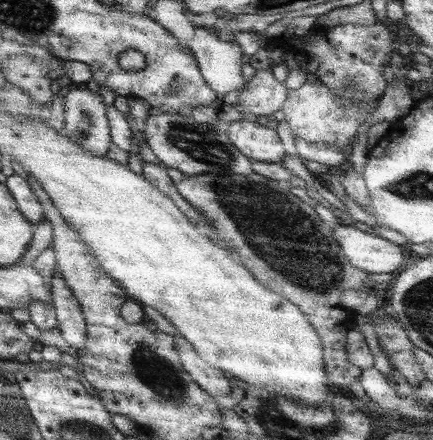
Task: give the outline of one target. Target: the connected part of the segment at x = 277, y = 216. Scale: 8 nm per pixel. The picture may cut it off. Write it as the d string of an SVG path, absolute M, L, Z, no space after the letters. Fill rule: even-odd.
M174 168L165 169L173 180L178 194L212 224L212 232L218 244L230 248L232 254L236 252L242 258L240 262L260 284L277 292L305 313L321 338L325 369L331 385L342 389L359 380L363 370L348 360L346 348L348 331L356 326L354 312L344 308L342 316L340 296L343 289L363 288L364 291L370 291L364 288L364 280L369 278L369 273L349 263L332 234L331 226L324 228L322 220L316 216L312 206L308 206L288 190L280 188L280 184L276 184L274 180L255 172L246 176L222 176L212 173L186 176Z

